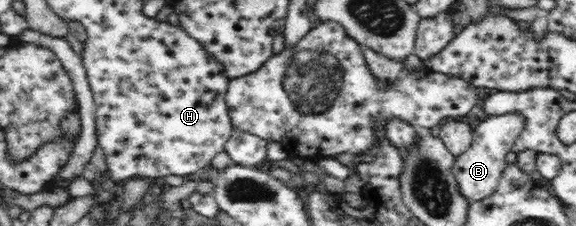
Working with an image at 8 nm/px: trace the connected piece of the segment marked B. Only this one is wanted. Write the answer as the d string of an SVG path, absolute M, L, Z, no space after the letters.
M501 114L488 117L473 129L471 147L454 160L453 174L458 182L458 189L465 200L487 200L495 192L499 179L507 166L507 154L519 140L524 129L525 119L520 114Z

